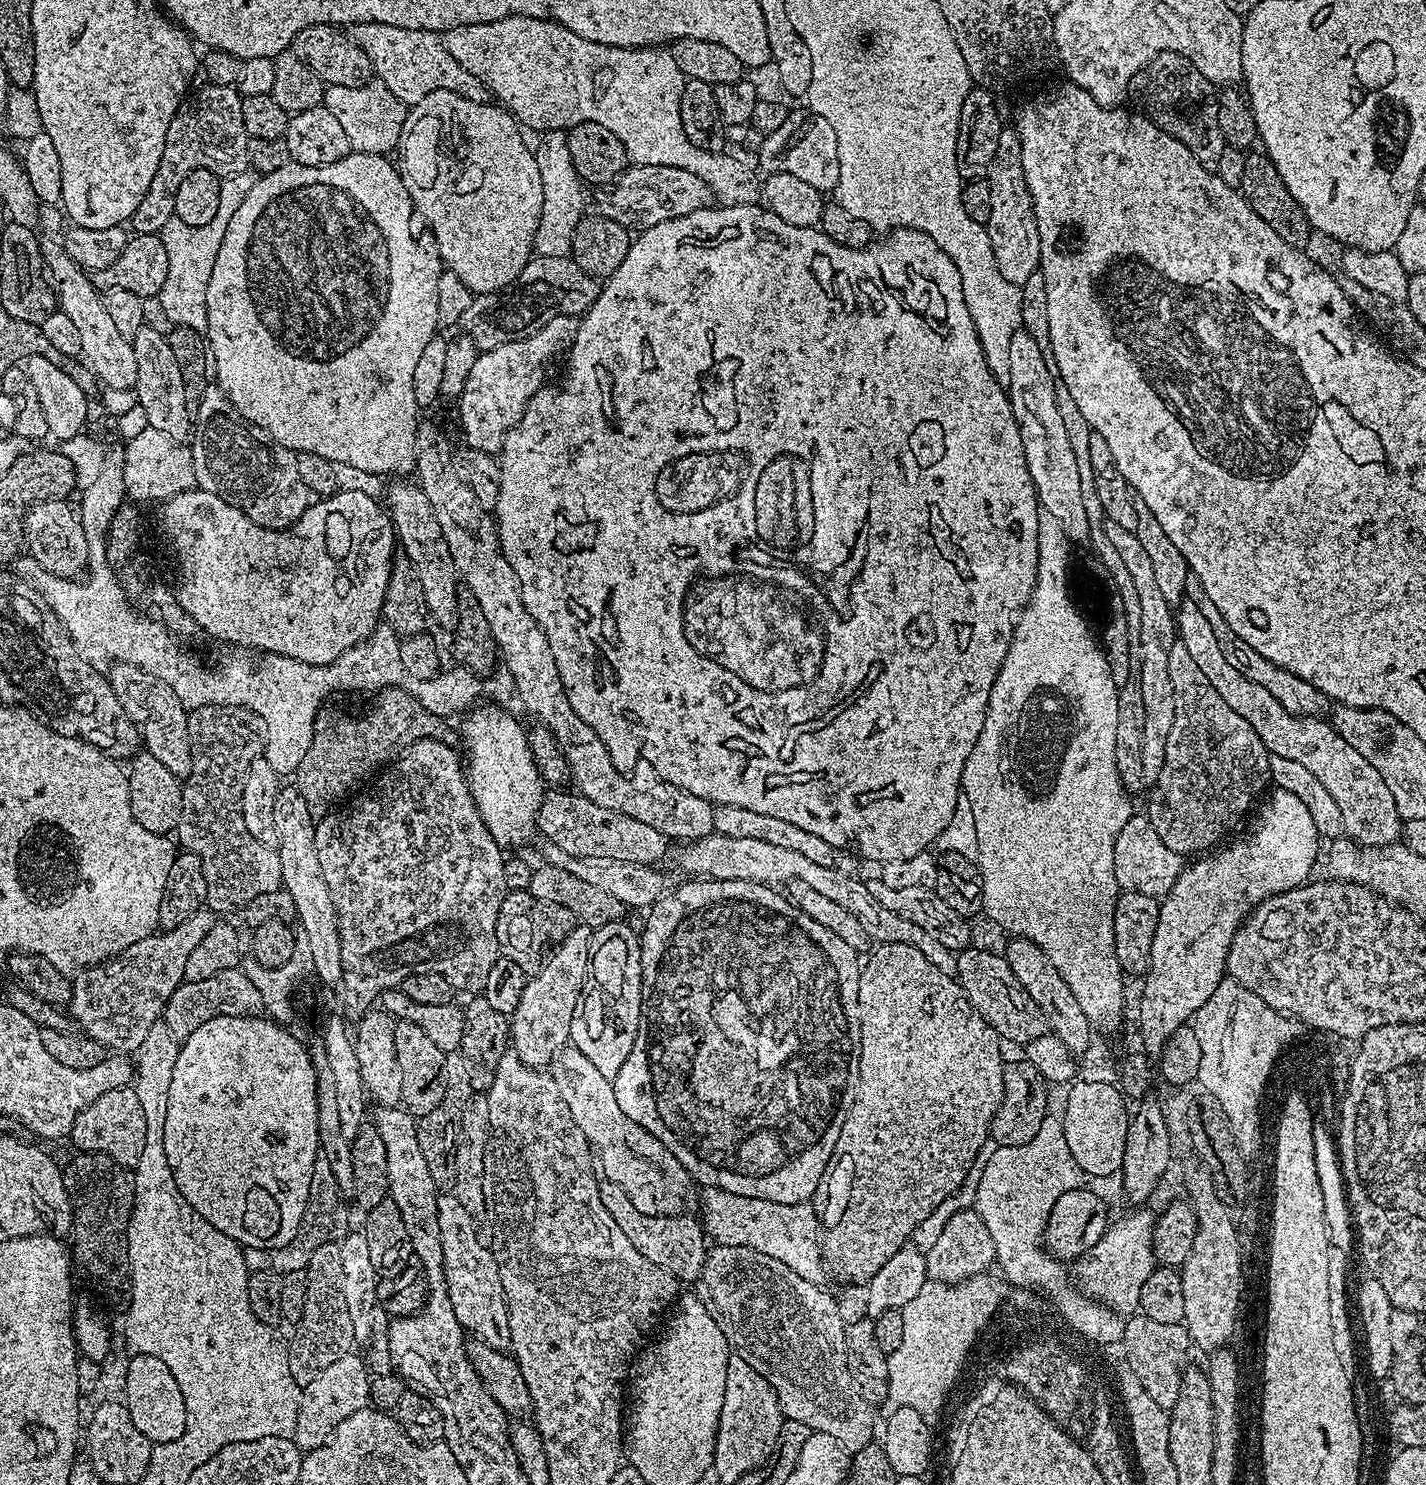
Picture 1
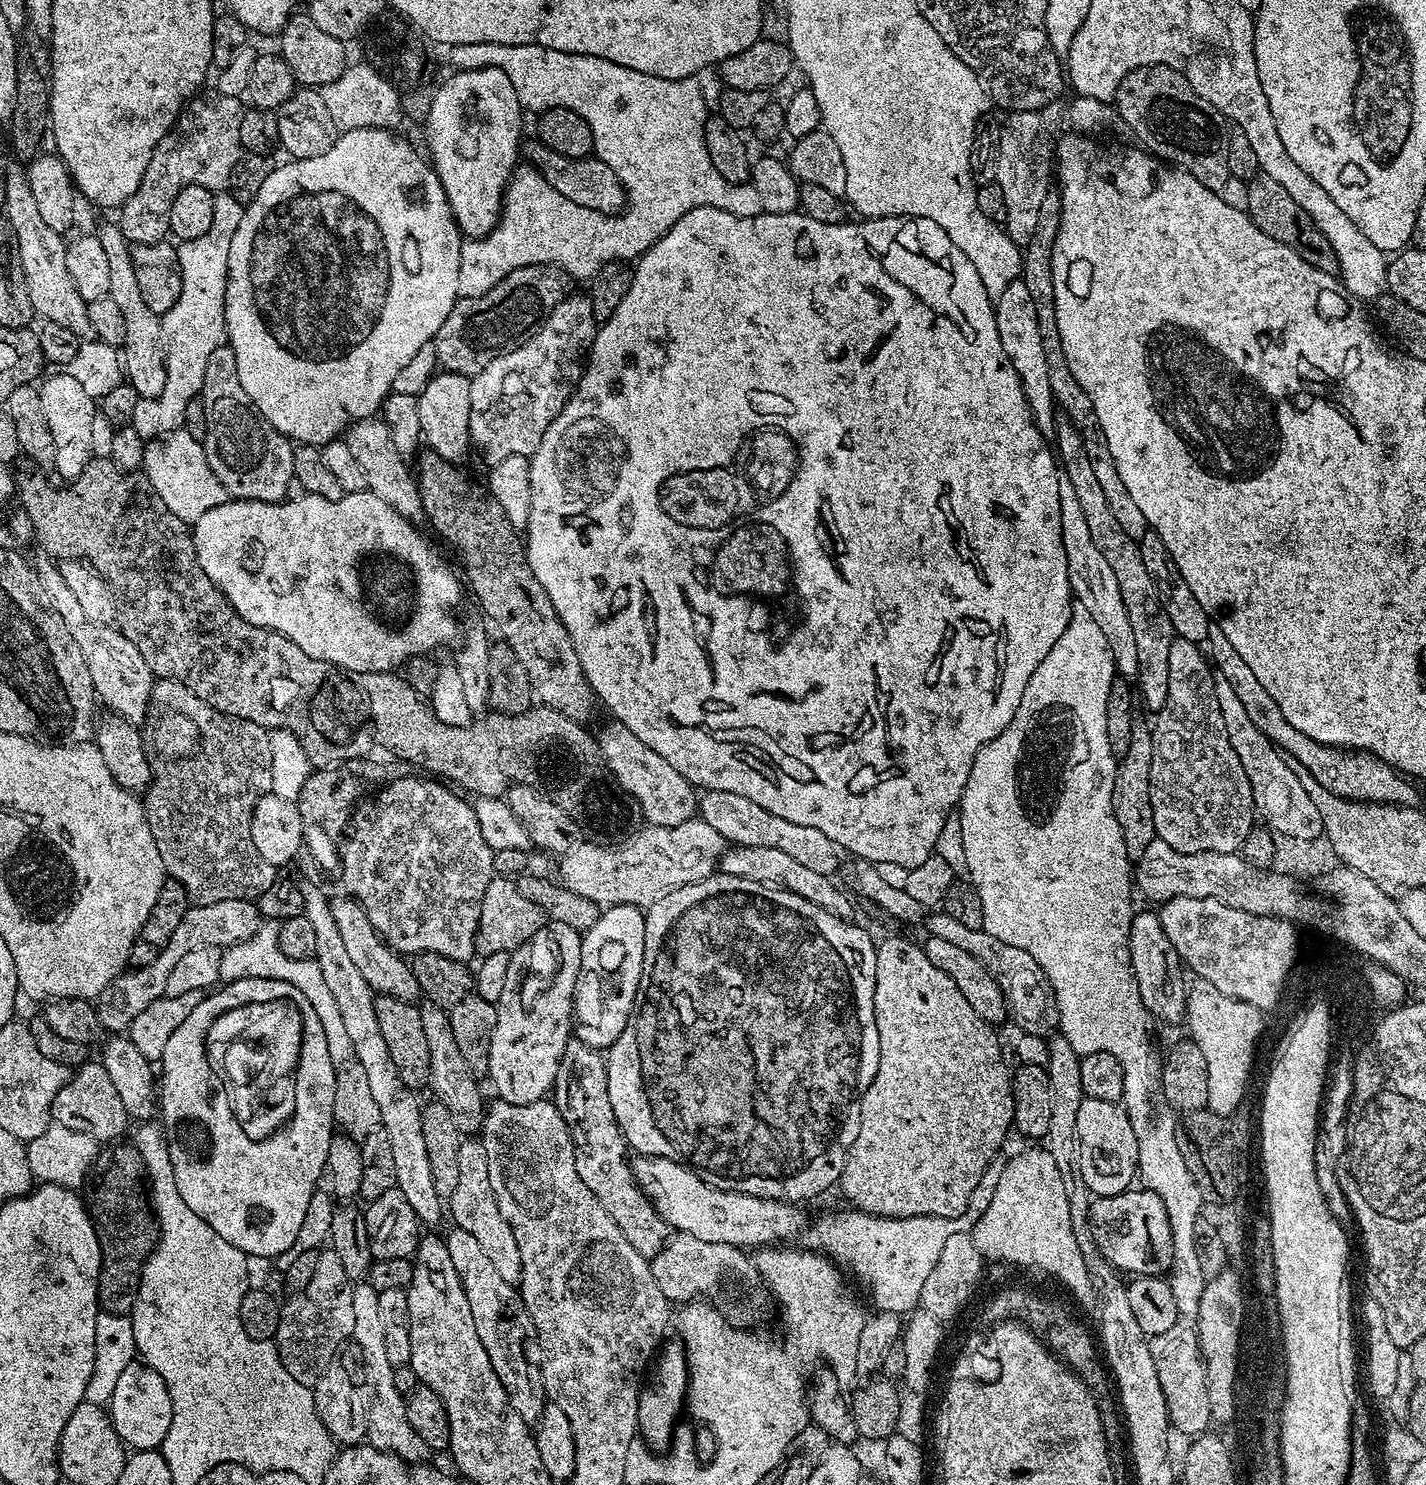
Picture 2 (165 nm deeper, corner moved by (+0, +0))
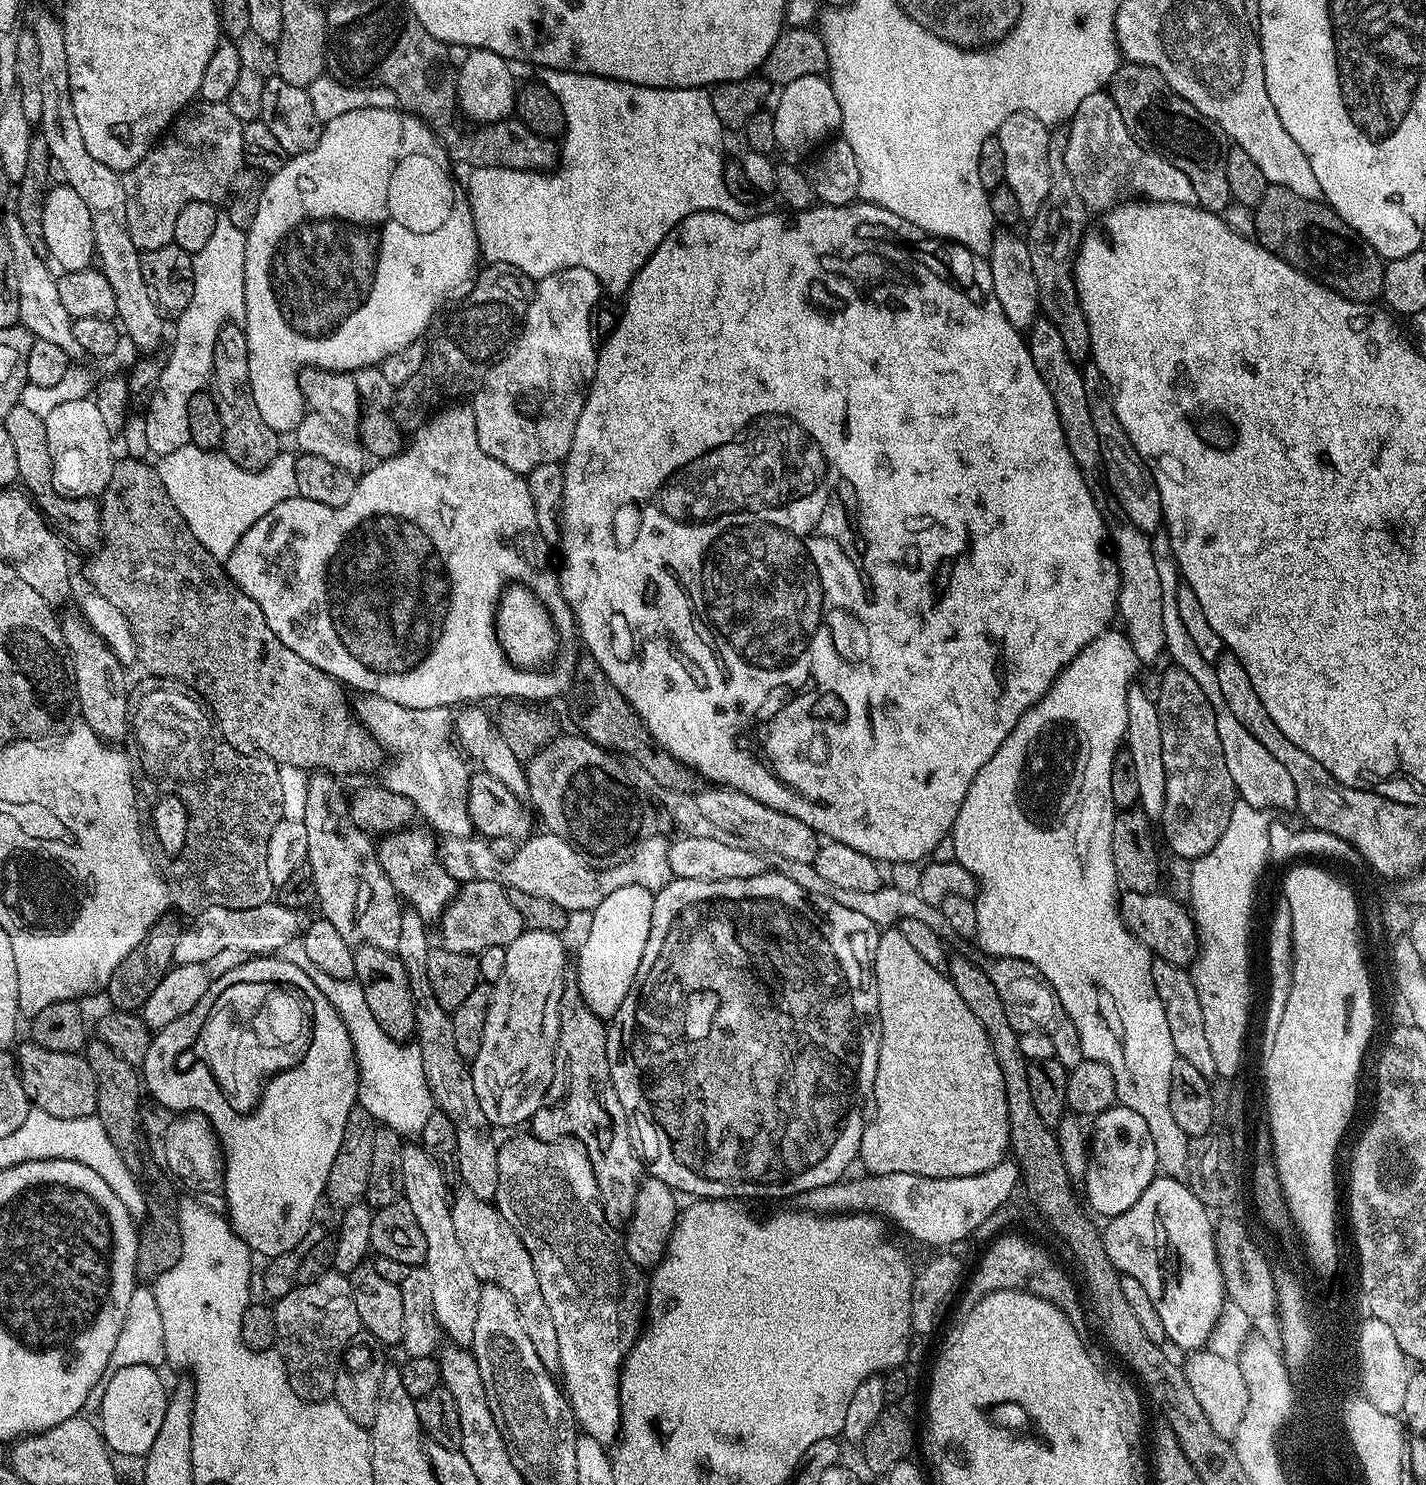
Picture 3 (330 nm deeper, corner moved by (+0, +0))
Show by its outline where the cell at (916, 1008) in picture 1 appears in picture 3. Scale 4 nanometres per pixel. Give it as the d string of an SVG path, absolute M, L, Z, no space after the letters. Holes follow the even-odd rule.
M896 926L885 927L874 943L876 953L871 961L878 986L880 1049L872 1087L874 1107L864 1125L859 1163L877 1176L897 1172L926 1178L966 1178L982 1174L1005 1159L1010 1148L1002 1070L998 1070L994 1050L990 1050L990 1038L947 975L930 966Z

